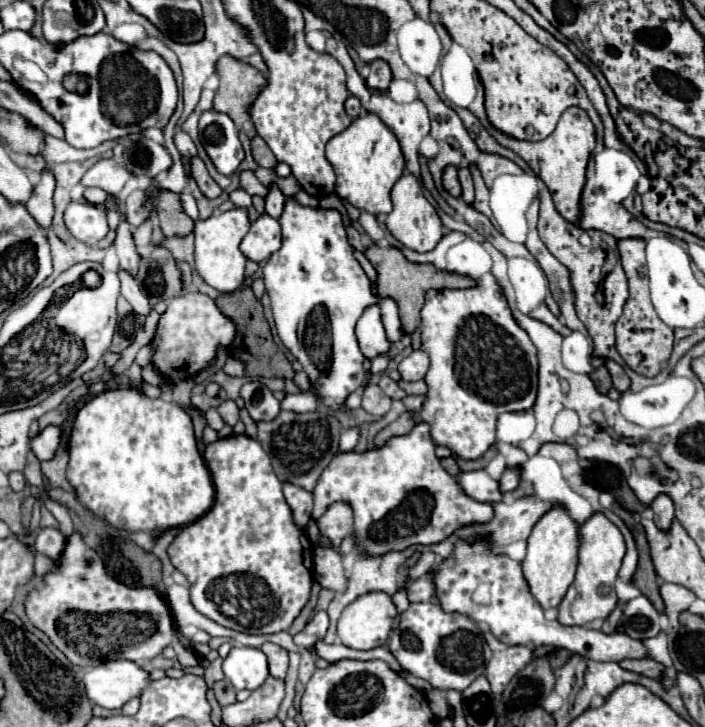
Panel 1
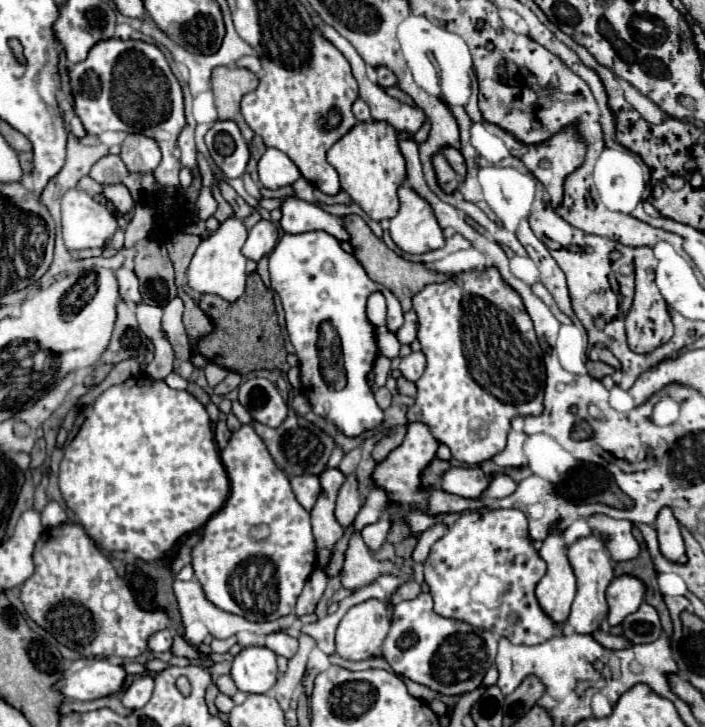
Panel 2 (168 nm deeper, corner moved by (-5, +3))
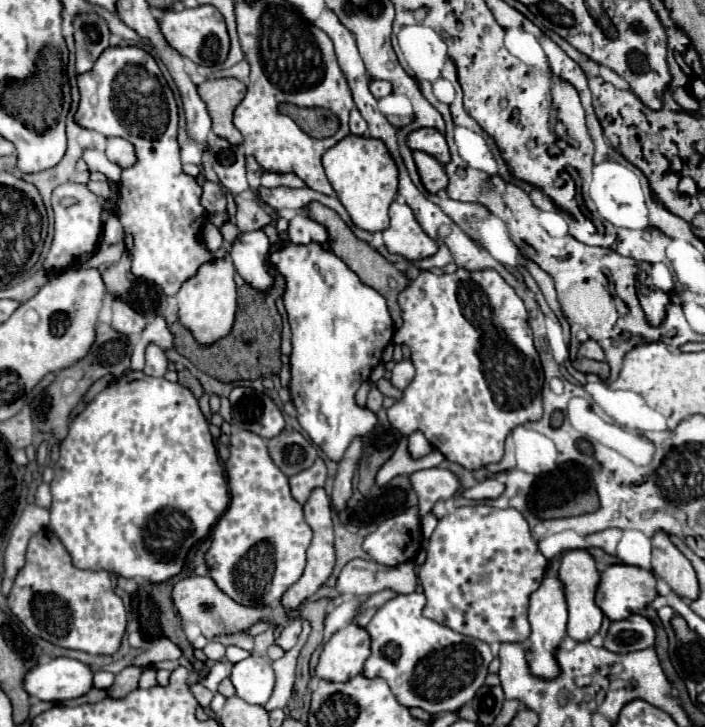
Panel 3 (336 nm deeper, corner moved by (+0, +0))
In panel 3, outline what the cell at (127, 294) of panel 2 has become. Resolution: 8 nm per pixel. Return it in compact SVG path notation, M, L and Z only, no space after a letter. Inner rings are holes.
M113 299L113 329L121 331L123 335L139 335L145 329L145 317L133 311L121 299Z

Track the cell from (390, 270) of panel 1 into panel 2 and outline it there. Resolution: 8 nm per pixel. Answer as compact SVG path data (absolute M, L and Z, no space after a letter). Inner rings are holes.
M356 214L344 218L344 228L350 232L350 236L352 236L352 246L354 246L354 254L356 254L356 258L360 260L360 264L364 266L364 270L368 272L368 276L370 276L374 282L386 286L386 288L400 300L404 312L408 312L408 310L412 308L412 298L414 298L414 294L418 294L426 284L444 282L444 280L450 278L450 276L442 274L442 272L434 272L434 270L426 268L424 264L416 264L416 262L404 260L402 256L398 256L396 252L392 252L392 250L384 244L384 240L376 238L374 232L368 228L368 224L366 224L360 216L356 216Z

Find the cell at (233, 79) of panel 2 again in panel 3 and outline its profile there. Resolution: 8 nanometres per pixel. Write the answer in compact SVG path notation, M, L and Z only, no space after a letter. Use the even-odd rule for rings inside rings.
M207 79L197 91L213 119L213 133L233 145L241 145L243 135L233 125L233 111L245 97L245 85L237 79Z

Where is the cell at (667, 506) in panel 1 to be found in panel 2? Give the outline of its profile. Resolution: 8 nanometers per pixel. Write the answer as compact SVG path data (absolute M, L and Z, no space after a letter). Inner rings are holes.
M664 506L658 512L654 526L658 532L658 542L660 542L662 554L672 562L684 562L686 556L684 556L684 540L680 536L680 524L668 506Z

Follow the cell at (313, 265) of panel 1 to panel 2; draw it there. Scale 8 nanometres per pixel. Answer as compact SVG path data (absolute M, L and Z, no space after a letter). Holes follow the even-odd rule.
M302 232L298 236L284 234L270 254L270 282L272 282L272 290L280 296L286 312L288 338L300 358L300 380L304 386L302 394L310 400L312 410L318 416L326 418L328 422L334 422L346 436L358 436L364 430L378 426L384 418L384 412L376 404L372 388L366 382L366 376L372 370L374 360L378 356L372 326L366 320L366 298L372 292L384 294L388 328L396 332L404 324L404 312L398 300L394 298L394 294L388 292L384 286L372 282L366 270L362 268L362 264L358 264L358 260L352 254L348 254L340 246L340 242L328 232Z

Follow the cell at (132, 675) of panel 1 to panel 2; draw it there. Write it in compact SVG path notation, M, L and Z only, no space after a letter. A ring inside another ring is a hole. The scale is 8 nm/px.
M80 658L64 670L56 688L70 700L98 700L118 694L128 674L122 664L96 658Z

